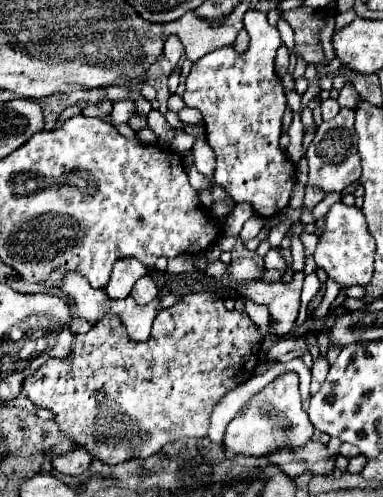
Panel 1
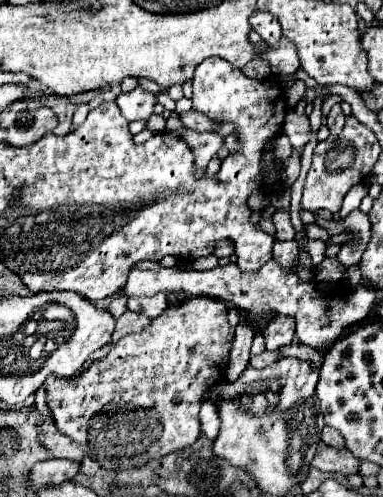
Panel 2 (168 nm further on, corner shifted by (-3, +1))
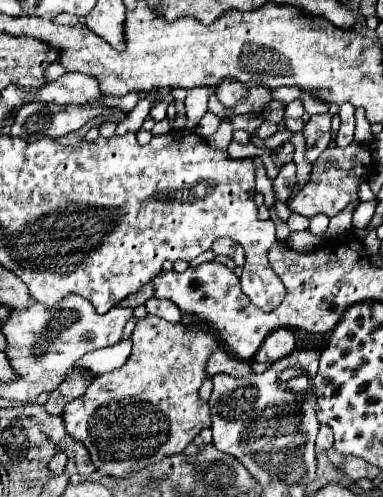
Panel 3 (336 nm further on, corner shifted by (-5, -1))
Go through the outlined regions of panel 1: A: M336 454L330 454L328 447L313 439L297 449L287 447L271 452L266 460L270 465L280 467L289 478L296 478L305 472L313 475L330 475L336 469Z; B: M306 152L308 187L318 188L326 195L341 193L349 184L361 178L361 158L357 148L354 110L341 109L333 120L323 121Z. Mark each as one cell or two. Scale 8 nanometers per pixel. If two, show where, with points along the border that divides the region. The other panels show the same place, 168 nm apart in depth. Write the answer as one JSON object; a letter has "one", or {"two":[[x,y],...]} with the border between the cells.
{"A":"one","B":"one"}

